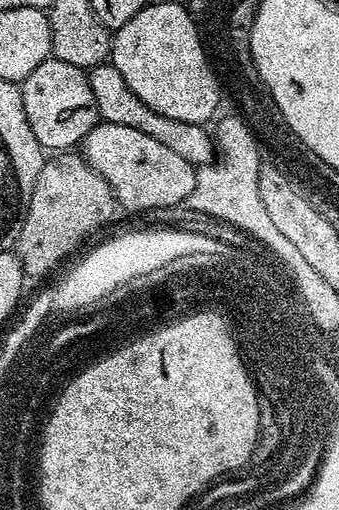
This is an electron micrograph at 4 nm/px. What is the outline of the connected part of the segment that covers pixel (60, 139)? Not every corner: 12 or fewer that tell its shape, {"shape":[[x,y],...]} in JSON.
{"shape":[[54,57],[23,80],[29,129],[48,152],[100,122],[88,72]]}

